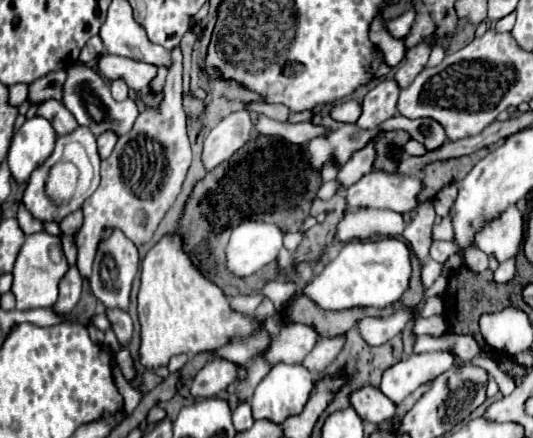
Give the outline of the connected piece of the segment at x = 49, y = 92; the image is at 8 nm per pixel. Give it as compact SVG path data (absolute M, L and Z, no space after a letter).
M52 71L28 85L28 99L32 103L42 103L46 99L60 99L62 83L66 81L66 71Z

